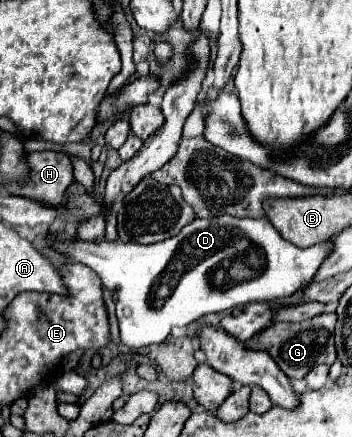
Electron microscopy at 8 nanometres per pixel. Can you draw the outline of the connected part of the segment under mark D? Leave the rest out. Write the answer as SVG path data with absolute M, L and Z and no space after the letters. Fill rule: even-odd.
M230 214L210 220L196 218L184 226L180 234L148 246L122 240L60 240L52 232L48 232L46 238L56 252L92 268L100 276L104 288L112 292L124 354L136 352L142 346L162 344L174 326L188 326L206 314L224 312L252 302L284 300L308 286L324 258L332 252L332 240L302 250L286 242L266 218L232 218ZM250 250L260 250L264 254L264 268L260 274L236 282L226 292L218 290L212 274L236 258L246 258Z

